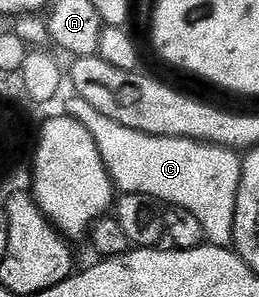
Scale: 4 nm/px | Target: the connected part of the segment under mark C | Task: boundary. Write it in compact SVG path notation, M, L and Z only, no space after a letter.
M75 95L64 108L65 115L80 121L92 134L96 146L100 150L100 158L110 175L115 189L125 194L135 192L141 196L151 196L152 199L166 206L192 210L196 218L204 226L204 234L209 243L218 248L229 248L234 242L234 223L236 222L236 198L242 177L243 157L230 148L222 148L219 144L205 144L202 140L189 140L179 136L153 136L140 130L128 130L128 126L120 126L120 122L112 122L100 110L95 110L84 98Z

